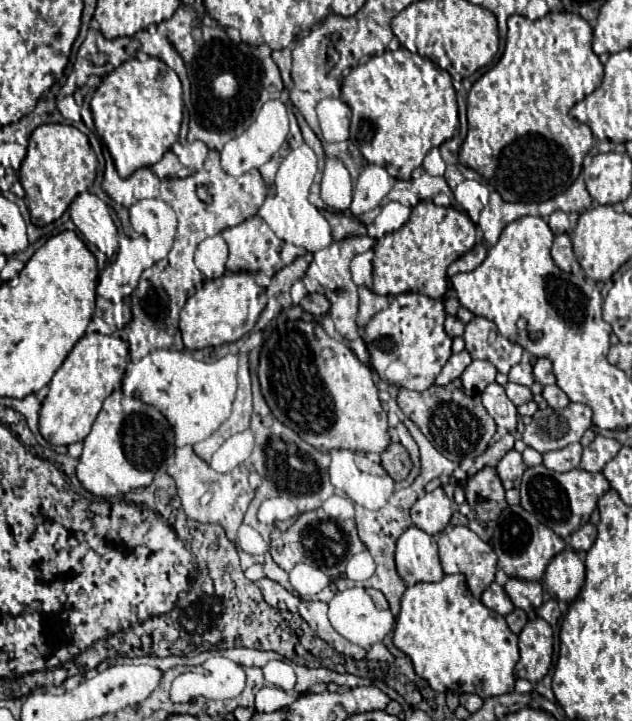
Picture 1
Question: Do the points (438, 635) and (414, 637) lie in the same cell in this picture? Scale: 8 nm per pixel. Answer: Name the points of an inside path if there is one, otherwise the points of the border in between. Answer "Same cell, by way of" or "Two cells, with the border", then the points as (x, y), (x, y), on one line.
Same cell, by way of (426, 637)

